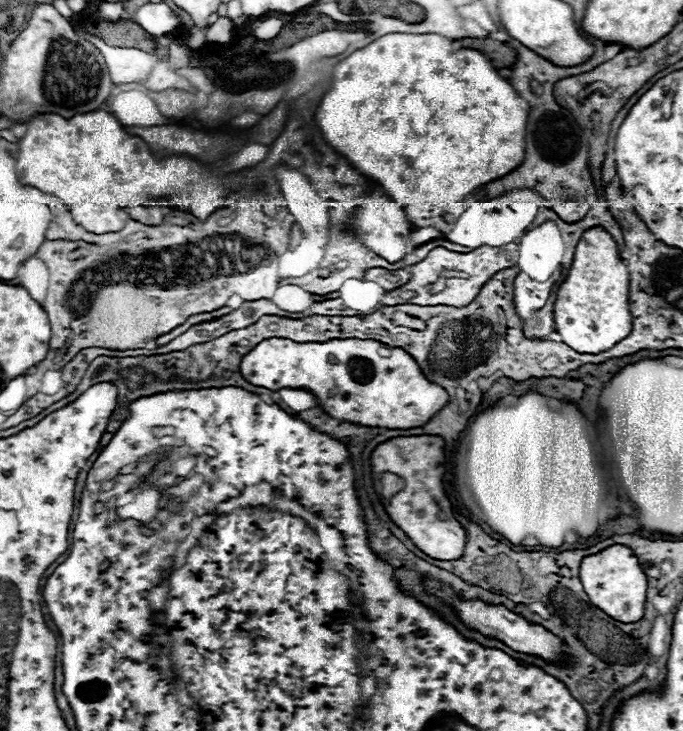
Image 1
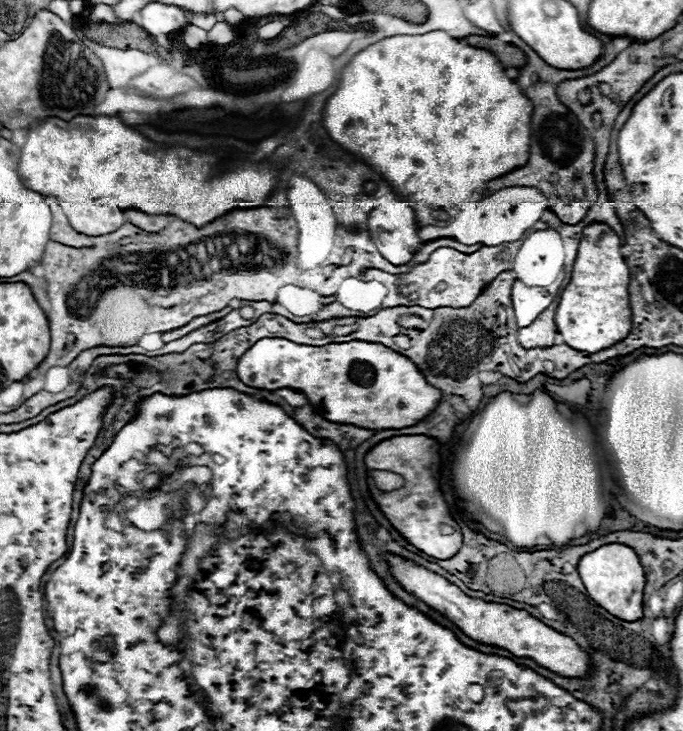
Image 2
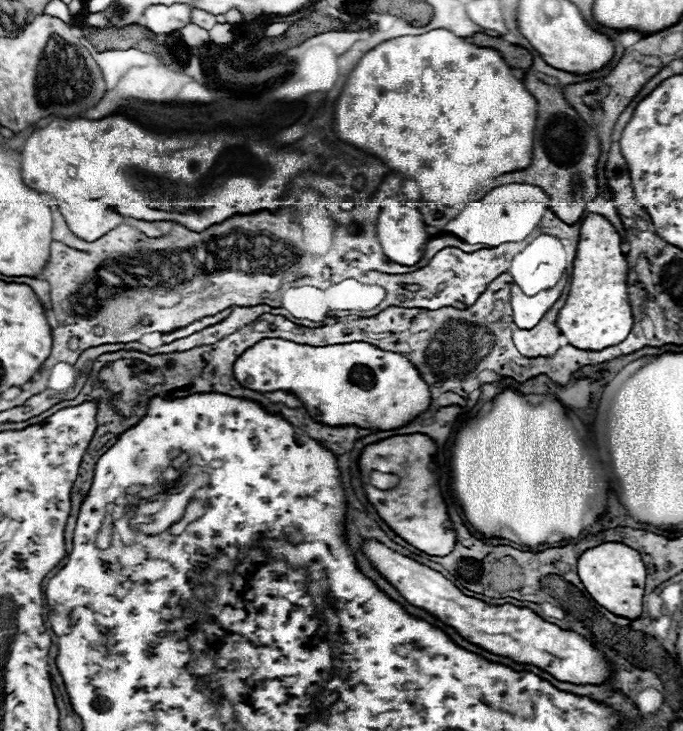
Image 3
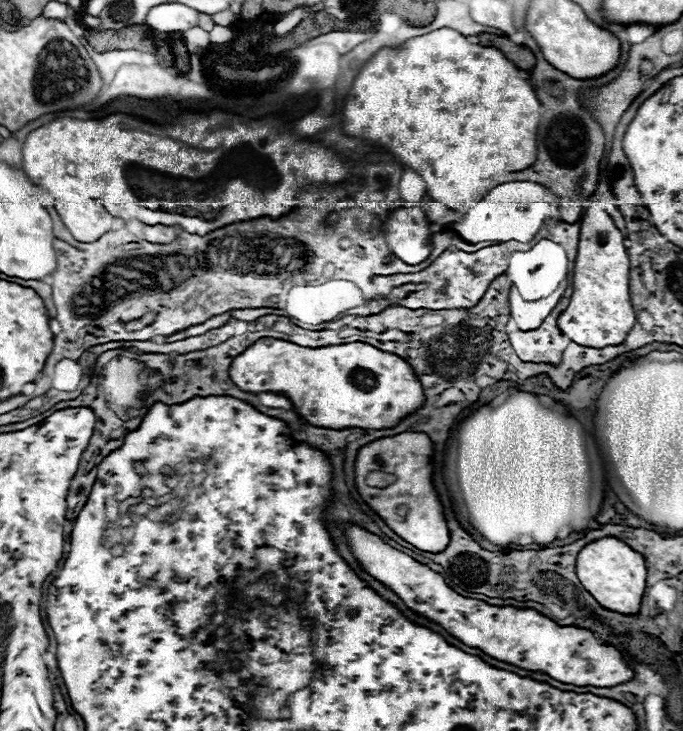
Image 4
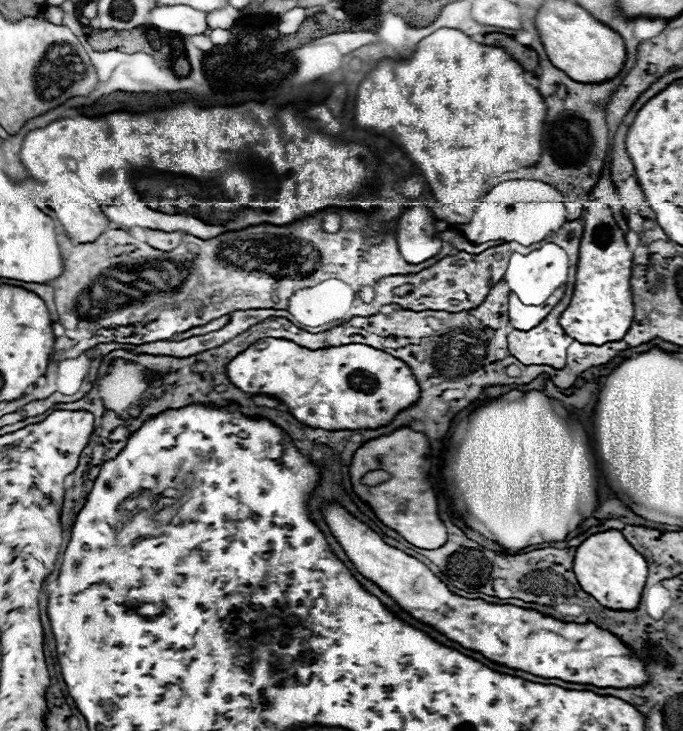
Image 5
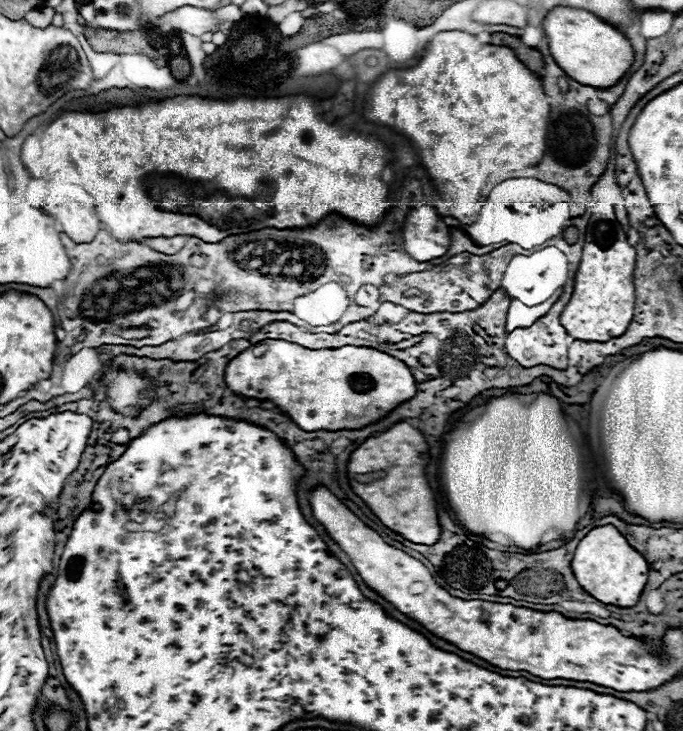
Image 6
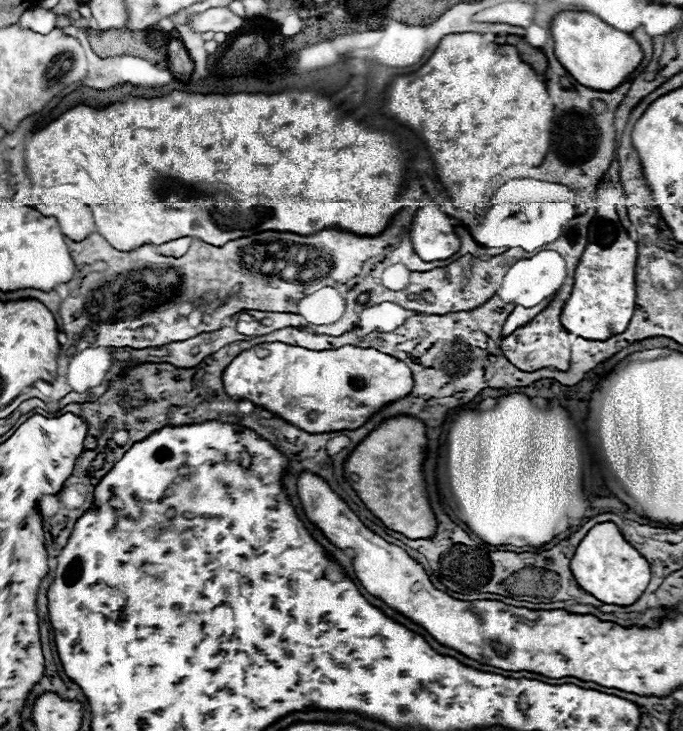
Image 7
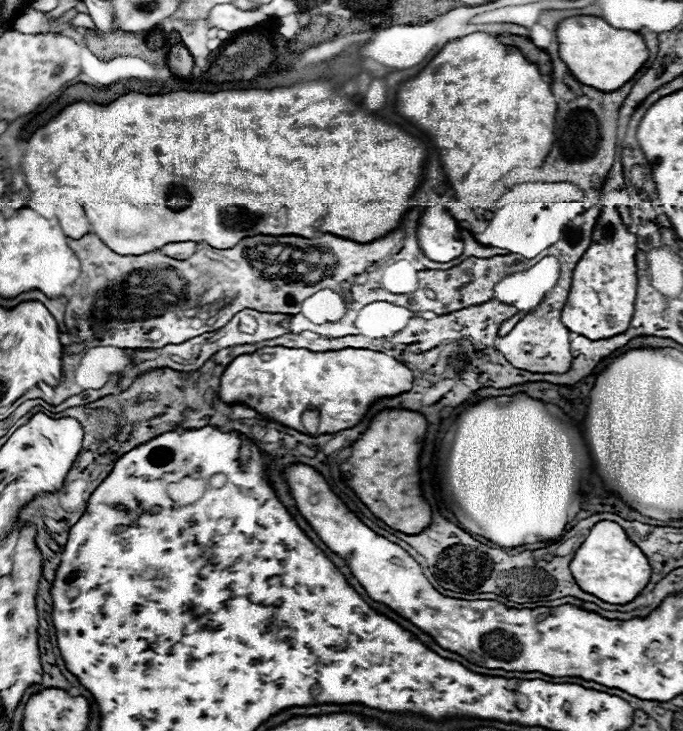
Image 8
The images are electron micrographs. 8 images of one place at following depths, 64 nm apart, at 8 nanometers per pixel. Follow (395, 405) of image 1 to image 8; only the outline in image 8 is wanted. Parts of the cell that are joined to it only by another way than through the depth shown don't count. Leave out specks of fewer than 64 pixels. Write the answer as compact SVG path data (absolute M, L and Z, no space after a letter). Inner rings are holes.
M262 348L254 354L244 354L232 360L228 368L222 374L218 396L226 404L244 404L258 414L266 416L268 420L280 422L288 428L294 428L298 432L304 432L302 426L302 412L316 410L320 414L320 426L316 434L332 434L346 428L356 426L362 416L366 414L368 406L382 398L382 396L396 396L402 392L408 392L412 388L412 370L406 368L402 362L386 356L384 352L374 352L366 348L344 348L336 352L310 352L304 348Z

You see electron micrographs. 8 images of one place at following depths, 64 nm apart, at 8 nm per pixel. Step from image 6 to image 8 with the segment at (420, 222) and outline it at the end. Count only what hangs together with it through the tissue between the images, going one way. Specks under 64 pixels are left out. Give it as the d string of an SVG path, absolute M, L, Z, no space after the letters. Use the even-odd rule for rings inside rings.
M430 206L418 228L418 242L424 254L436 262L450 262L464 252L456 218L442 206Z

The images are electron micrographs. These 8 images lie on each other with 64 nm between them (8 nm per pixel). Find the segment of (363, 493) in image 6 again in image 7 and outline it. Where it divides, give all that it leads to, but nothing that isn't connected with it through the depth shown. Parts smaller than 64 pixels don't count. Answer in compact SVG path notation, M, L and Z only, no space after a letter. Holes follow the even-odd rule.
M394 416L386 418L376 430L372 430L344 462L344 472L358 476L358 480L352 482L352 488L356 490L358 498L366 504L366 508L376 518L380 518L390 530L396 530L412 540L430 538L436 530L436 518L430 508L422 476L424 456L426 456L424 422L414 416Z

